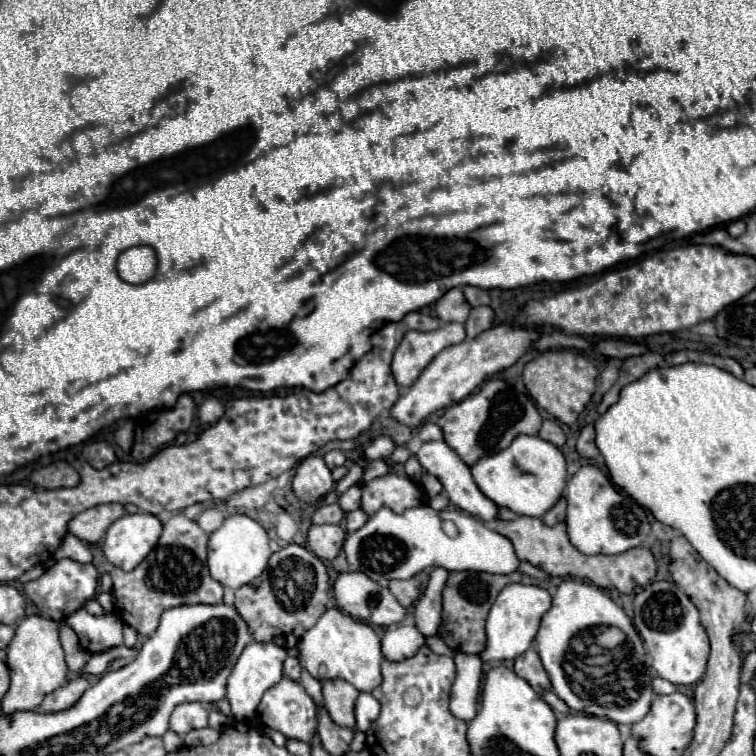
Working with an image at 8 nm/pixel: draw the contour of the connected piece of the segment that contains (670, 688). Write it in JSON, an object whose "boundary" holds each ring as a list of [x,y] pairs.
{"boundary":[[[654,678],[652,686],[654,686],[656,694],[674,694],[676,692],[676,686],[664,678]]]}

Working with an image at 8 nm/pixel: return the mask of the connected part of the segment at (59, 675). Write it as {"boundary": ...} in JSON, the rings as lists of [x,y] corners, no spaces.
{"boundary":[[[36,614],[26,616],[18,624],[16,634],[8,646],[6,664],[10,670],[10,690],[2,698],[4,714],[12,714],[16,710],[36,710],[48,692],[66,684],[68,666],[66,666],[64,650],[60,644],[58,622],[44,616],[36,616]]]}

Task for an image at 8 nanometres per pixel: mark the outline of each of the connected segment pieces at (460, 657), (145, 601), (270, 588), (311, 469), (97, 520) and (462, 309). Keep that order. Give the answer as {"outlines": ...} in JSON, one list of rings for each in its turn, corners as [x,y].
{"outlines":[[[[456,652],[454,664],[456,680],[452,684],[450,712],[460,720],[470,722],[476,716],[476,702],[482,682],[482,660],[478,656]]],[[[174,514],[166,524],[158,540],[158,546],[138,564],[132,572],[112,566],[108,574],[114,582],[114,614],[138,630],[142,636],[152,636],[158,628],[160,614],[180,604],[216,604],[222,602],[222,584],[216,582],[206,566],[206,542],[208,534],[200,526],[182,516]]],[[[288,544],[274,552],[264,572],[236,590],[236,608],[250,626],[256,642],[272,642],[282,648],[294,648],[304,630],[312,628],[326,612],[330,600],[330,582],[326,566],[310,550],[298,544]]],[[[320,456],[304,458],[296,468],[292,488],[294,488],[294,494],[308,504],[324,498],[328,492],[334,490],[330,468]]],[[[100,504],[88,508],[68,522],[68,534],[74,534],[84,542],[96,544],[104,538],[108,526],[122,514],[124,514],[122,504]]],[[[460,288],[448,290],[438,302],[436,302],[436,314],[442,322],[464,322],[468,318],[470,304],[466,302]]]]}

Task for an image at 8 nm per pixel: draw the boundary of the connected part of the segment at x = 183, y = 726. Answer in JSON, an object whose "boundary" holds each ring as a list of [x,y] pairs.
{"boundary":[[[200,702],[176,706],[170,718],[170,730],[174,730],[180,736],[186,736],[190,730],[206,726],[208,726],[208,708]]]}

